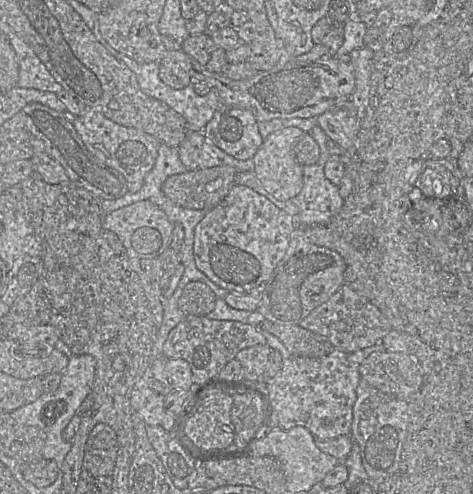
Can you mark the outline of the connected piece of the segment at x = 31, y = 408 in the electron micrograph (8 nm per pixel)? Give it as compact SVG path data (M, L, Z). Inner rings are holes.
M71 352L66 367L60 373L60 382L55 390L45 391L33 401L13 409L7 409L12 420L32 424L44 429L45 442L41 450L41 457L50 458L61 463L66 459L72 447L72 440L64 438L64 430L91 392L94 377L94 359L87 354Z

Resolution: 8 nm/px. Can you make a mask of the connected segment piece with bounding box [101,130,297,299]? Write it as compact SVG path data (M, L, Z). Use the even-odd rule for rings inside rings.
M189 130L186 140L183 141L181 144L169 145L159 143L155 163L146 175L145 179L143 180L139 190L127 191L127 193L125 193L123 196L117 198L101 199L102 208L105 213L143 199L151 199L158 203L166 212L168 212L168 214L171 216L175 223L182 223L183 227L185 228L185 243L183 252L184 274L182 279L180 280L180 283L178 284L178 287L182 289L182 287L186 286L189 282L202 281L213 290L217 298L224 299L225 289L223 289L221 286L217 285L215 282L205 276L204 273L202 273L198 269L194 259L193 248L196 229L200 221L206 215L208 209L186 207L174 201L166 192L166 181L171 175L179 173L180 171L184 171L186 169L200 169L221 164L234 165L239 169L237 175L235 176L235 184L243 184L252 188L256 192L265 196L275 206L297 219L297 209L294 207L292 201L280 201L274 198L255 178L252 169L251 158L240 158L227 152L222 146L218 145L216 142L210 139L206 135L205 131Z

